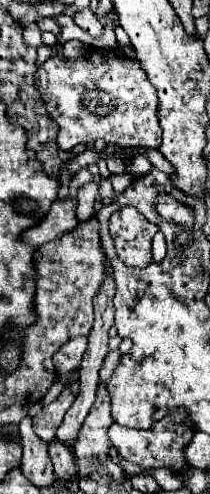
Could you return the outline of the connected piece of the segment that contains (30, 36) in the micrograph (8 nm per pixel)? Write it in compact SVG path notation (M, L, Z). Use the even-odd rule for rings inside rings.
M31 23L24 27L23 39L28 46L34 48L44 45L41 40L41 31L36 23Z

